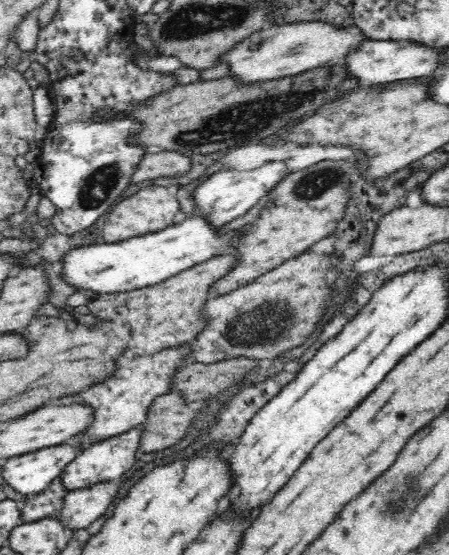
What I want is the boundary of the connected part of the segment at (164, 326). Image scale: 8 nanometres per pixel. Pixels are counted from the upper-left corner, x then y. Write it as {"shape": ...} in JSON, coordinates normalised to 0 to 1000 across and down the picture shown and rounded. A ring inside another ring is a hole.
{"shape":[[[519,459],[474,461],[461,472],[439,474],[432,481],[399,488],[367,506],[314,521],[258,530],[218,530],[194,546],[198,564],[216,578],[247,578],[265,573],[274,587],[287,591],[278,604],[274,638],[285,643],[330,641],[345,634],[416,622],[452,593],[443,560],[470,535],[470,514],[506,495],[526,477]]]}

